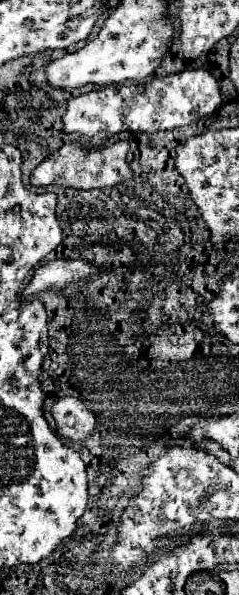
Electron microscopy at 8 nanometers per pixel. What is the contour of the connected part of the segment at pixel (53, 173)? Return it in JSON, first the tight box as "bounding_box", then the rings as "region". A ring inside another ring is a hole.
{"bounding_box":[30,142,134,190],"region":[[[116,142],[106,148],[90,148],[90,146],[76,146],[64,144],[56,150],[50,158],[46,158],[30,176],[32,186],[64,186],[76,190],[96,190],[96,188],[112,188],[124,180],[134,178],[134,172],[124,158],[128,154],[128,142]]]}

